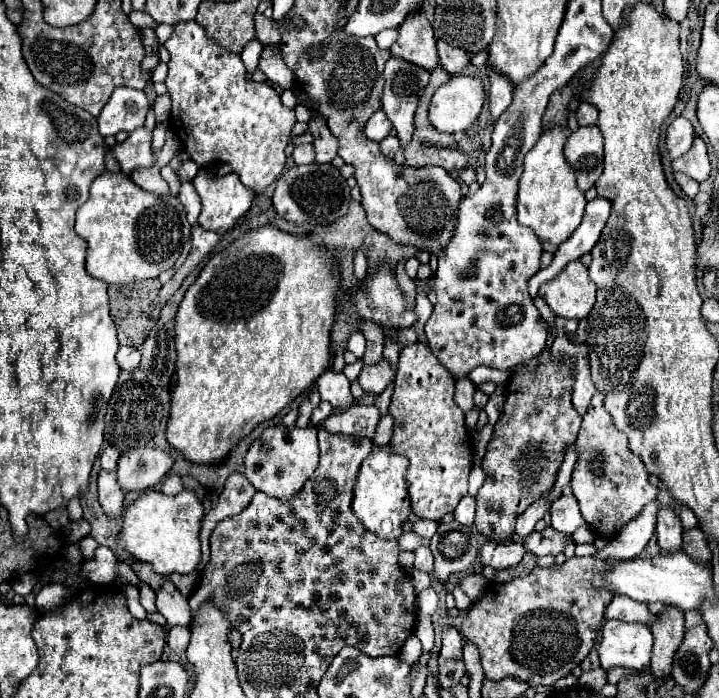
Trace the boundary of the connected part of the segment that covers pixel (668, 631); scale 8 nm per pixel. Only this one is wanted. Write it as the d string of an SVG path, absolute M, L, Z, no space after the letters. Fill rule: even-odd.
M672 605L666 607L660 613L658 625L652 627L654 649L652 649L650 671L654 677L658 677L658 679L670 677L672 659L674 659L674 653L684 639L684 631L686 631L684 629L684 613L674 609Z

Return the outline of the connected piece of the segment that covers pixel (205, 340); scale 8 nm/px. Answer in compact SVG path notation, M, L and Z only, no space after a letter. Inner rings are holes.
M260 227L254 231L244 233L240 239L236 239L228 249L216 253L200 271L196 281L188 287L174 319L174 329L176 329L176 387L170 397L170 417L166 425L166 441L180 451L190 463L220 463L226 459L226 455L236 447L236 443L244 437L248 437L254 427L260 423L272 419L278 415L292 399L296 399L304 389L310 389L318 375L330 365L330 329L334 323L336 315L336 295L340 293L340 269L334 263L332 255L328 249L322 245L314 245L308 241L306 235L290 235L284 233L276 227Z

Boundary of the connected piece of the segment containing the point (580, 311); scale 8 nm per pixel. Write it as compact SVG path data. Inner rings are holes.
M572 261L554 281L540 287L538 295L548 303L554 315L566 319L584 319L596 301L596 285L588 277L582 261Z

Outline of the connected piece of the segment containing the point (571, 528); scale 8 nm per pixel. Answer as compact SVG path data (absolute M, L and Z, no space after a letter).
M574 495L558 497L550 507L550 515L552 515L552 527L560 533L574 533L584 523L584 517L580 513Z

